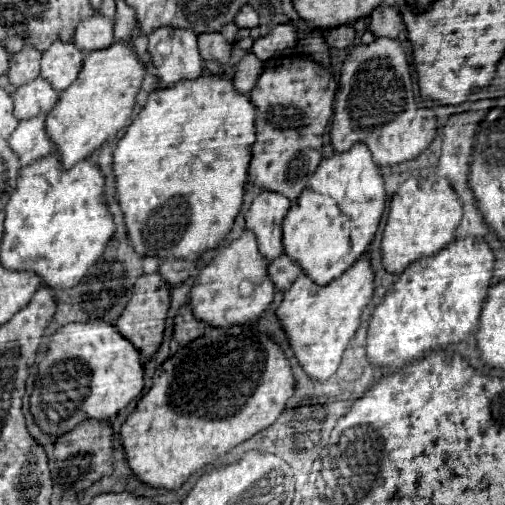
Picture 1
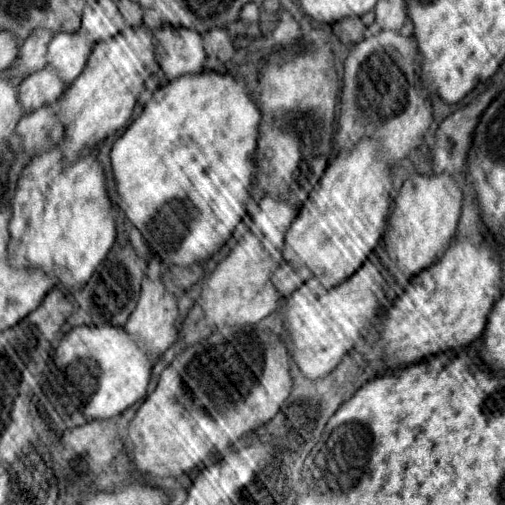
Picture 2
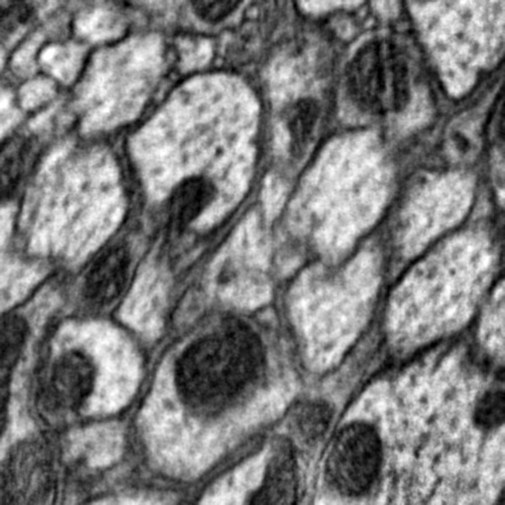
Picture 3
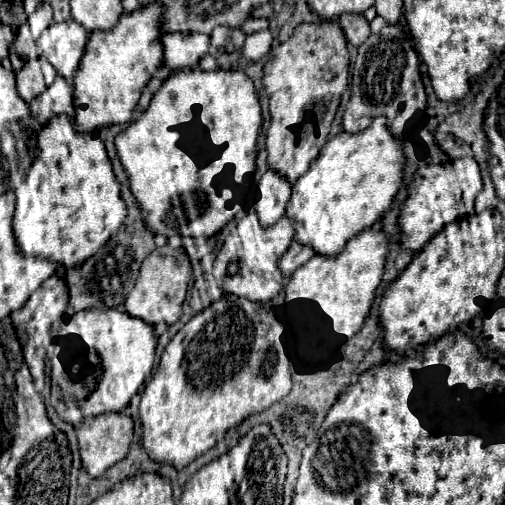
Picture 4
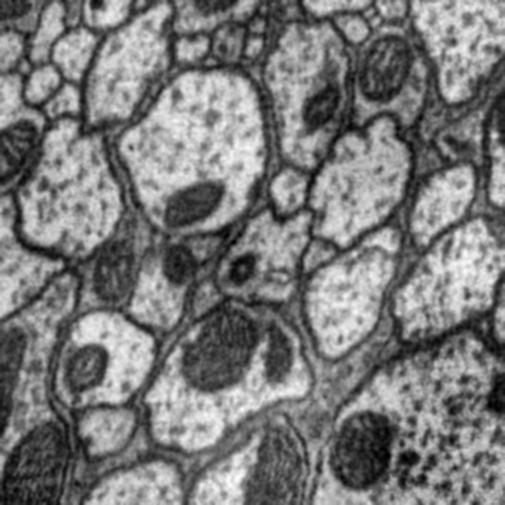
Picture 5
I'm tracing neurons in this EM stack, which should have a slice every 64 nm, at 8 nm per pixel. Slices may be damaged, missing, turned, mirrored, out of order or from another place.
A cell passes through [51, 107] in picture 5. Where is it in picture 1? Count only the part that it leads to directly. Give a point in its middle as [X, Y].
[30, 142]

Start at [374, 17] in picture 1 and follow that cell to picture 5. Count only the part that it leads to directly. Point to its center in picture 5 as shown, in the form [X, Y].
[392, 4]

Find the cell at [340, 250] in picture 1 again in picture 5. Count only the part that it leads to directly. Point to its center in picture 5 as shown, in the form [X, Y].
[367, 175]

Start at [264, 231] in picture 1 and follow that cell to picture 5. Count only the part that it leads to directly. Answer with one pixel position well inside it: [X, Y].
[289, 191]

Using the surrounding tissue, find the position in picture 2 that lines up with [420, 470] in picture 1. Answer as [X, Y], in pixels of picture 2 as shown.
[406, 462]

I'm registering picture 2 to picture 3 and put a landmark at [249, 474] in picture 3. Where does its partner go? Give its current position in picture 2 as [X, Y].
[238, 467]

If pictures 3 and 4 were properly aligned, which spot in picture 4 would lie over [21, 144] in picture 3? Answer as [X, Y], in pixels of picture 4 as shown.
[16, 137]

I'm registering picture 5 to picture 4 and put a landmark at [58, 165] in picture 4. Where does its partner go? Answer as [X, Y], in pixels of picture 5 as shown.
[56, 170]

